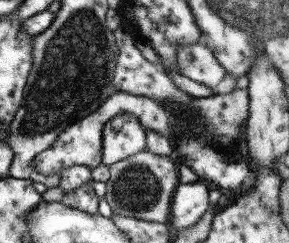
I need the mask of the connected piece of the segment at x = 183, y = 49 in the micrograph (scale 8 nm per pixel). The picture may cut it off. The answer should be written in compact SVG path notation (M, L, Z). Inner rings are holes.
M201 41L177 47L177 70L188 79L211 88L213 95L217 94L217 84L225 77L225 69Z

